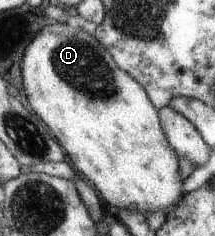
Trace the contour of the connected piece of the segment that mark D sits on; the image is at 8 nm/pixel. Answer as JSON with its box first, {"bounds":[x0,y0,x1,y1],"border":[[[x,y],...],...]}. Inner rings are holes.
{"bounds":[21,22,187,214],"border":[[[57,22],[46,24],[41,28],[33,40],[25,47],[23,55],[23,64],[21,64],[21,86],[22,99],[27,108],[35,111],[37,116],[47,125],[51,134],[56,138],[56,141],[62,146],[67,161],[71,164],[75,172],[81,176],[93,188],[99,190],[99,197],[102,200],[117,206],[117,208],[125,209],[129,212],[146,214],[147,211],[157,211],[161,208],[169,208],[180,203],[187,193],[184,192],[182,181],[179,177],[179,158],[177,153],[169,146],[169,141],[166,139],[165,133],[161,128],[158,108],[153,106],[149,100],[145,89],[131,75],[128,75],[124,70],[121,70],[113,57],[107,52],[107,49],[91,34],[81,28],[78,22],[70,23]]]}

